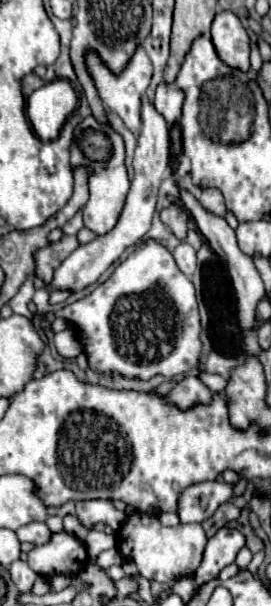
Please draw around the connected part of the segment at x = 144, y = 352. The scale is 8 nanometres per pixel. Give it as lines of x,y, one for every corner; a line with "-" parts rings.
154,239
138,243
134,253
126,261
122,261
104,283
100,283
84,299
78,299
72,305
58,309
54,315
70,323
78,343
82,345
82,351
88,357
90,369
100,375
118,373
120,377
126,379
148,381
156,375
172,377
198,367
202,343
200,343
200,315
194,285
176,267
172,253

